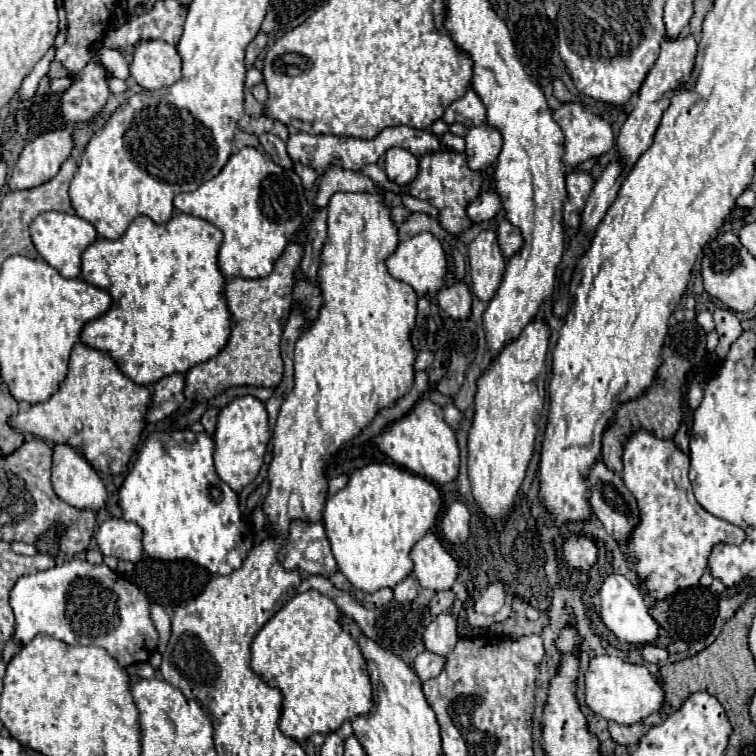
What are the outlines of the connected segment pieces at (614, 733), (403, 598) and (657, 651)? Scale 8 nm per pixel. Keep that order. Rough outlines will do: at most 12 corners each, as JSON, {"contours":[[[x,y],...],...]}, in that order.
{"contours":[[[610,722],[612,740],[632,746],[642,738],[640,724],[618,726]],[[408,576],[394,588],[398,602],[416,598],[416,580]],[[646,644],[642,657],[646,662],[658,664],[668,658],[666,649]]]}

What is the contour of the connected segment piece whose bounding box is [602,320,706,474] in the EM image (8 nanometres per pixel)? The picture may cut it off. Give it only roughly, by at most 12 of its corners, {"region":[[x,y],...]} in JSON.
{"region":[[672,320],[664,362],[644,396],[622,404],[604,432],[602,460],[622,472],[636,430],[674,438],[692,362],[706,332]]}

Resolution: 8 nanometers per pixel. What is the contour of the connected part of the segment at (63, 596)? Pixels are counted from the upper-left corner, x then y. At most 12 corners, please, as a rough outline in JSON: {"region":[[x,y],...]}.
{"region":[[72,560],[10,592],[14,638],[108,648],[158,642],[150,602],[106,564]]}

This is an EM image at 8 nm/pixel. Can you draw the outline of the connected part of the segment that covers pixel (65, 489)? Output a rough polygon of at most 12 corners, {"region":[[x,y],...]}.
{"region":[[54,444],[58,498],[100,510],[106,488],[70,444]]}

